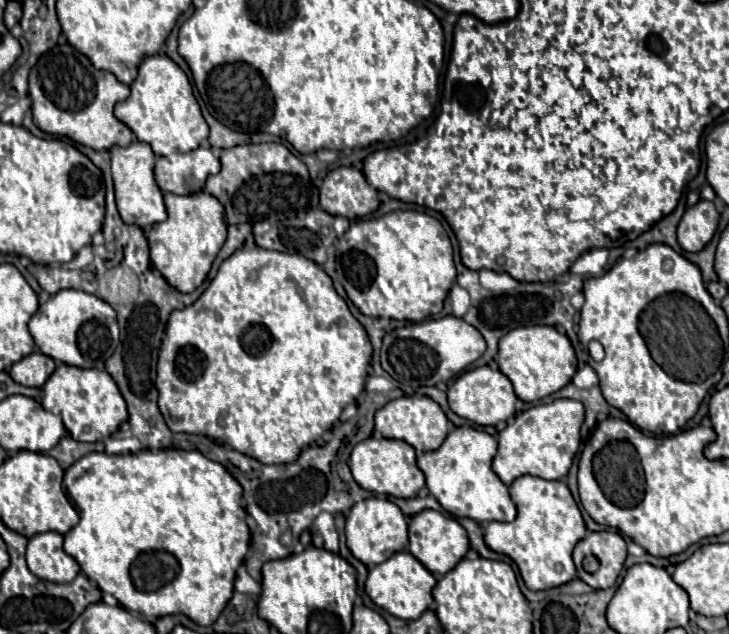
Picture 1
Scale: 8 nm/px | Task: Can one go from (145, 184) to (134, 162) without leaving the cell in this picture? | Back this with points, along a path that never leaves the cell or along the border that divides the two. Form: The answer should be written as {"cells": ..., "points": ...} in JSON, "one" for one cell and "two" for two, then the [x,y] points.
{"cells":"one","points":[[135,176]]}

